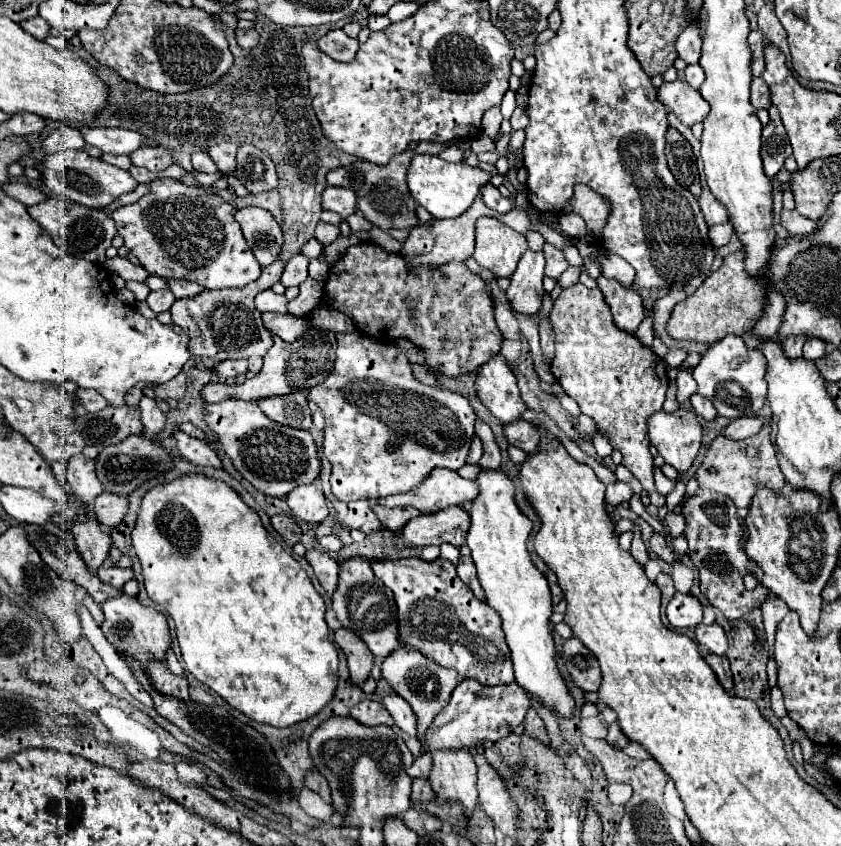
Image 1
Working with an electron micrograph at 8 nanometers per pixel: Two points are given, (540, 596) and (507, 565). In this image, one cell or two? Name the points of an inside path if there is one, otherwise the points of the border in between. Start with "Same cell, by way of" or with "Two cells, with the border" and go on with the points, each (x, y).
Same cell, by way of (512, 574)

